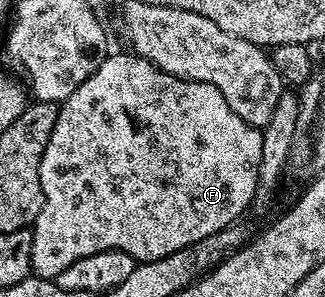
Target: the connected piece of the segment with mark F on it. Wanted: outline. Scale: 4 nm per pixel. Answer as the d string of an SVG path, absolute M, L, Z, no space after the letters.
M124 51L124 53L112 52L103 60L101 67L97 67L97 71L93 71L93 75L89 75L89 79L85 79L85 83L81 83L81 87L77 87L77 91L73 91L73 95L69 95L69 99L65 99L59 105L59 114L57 115L57 123L53 127L53 135L49 135L49 143L45 147L45 155L41 155L41 191L43 192L43 206L41 207L41 215L37 215L35 224L31 229L31 234L33 235L33 255L31 256L32 274L36 277L54 279L57 275L61 275L61 271L65 271L65 267L70 267L71 264L77 263L77 259L85 259L85 255L97 255L97 251L113 251L114 249L133 255L133 259L137 263L165 259L169 255L173 255L177 251L181 251L185 247L189 247L193 243L197 243L217 231L228 229L230 225L234 225L240 220L239 216L241 216L247 208L252 208L255 200L255 192L257 191L257 183L259 182L259 168L261 167L262 138L262 128L255 128L247 123L241 116L237 115L237 111L233 111L233 107L229 107L229 103L225 103L225 95L221 95L221 91L217 91L217 87L213 87L209 83L190 81L189 79L183 79L172 73L161 71L153 63L149 63L143 57L138 57L136 53L130 51Z

